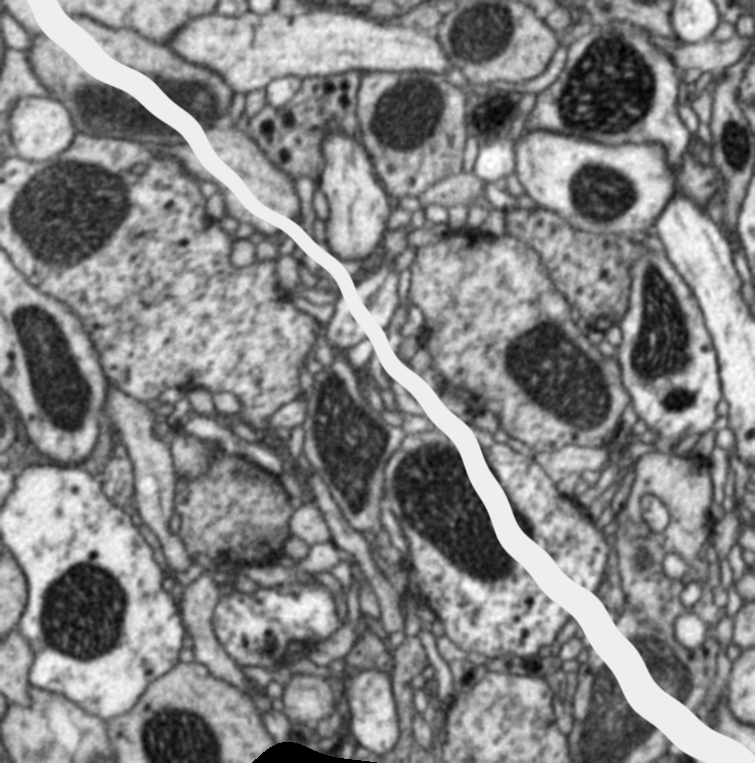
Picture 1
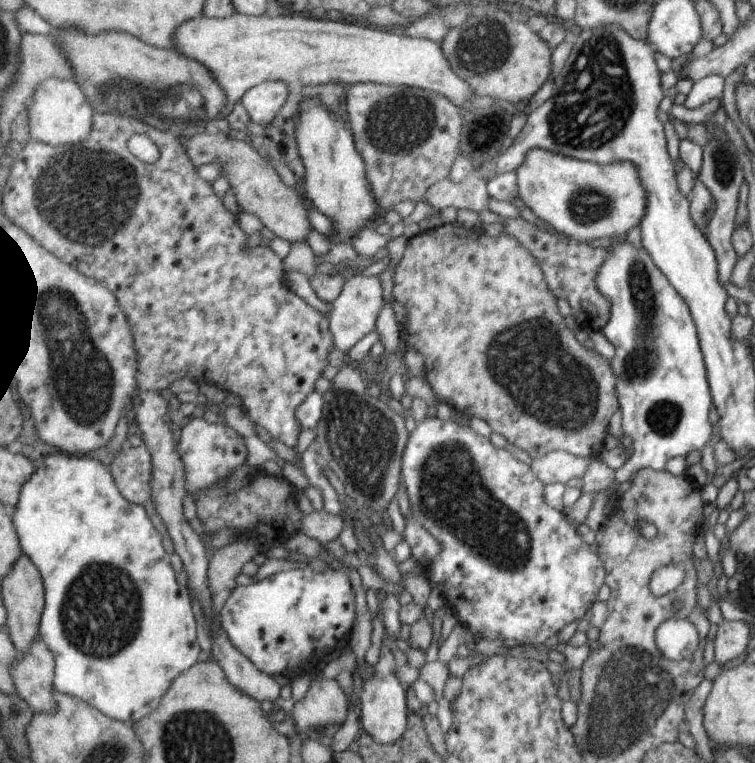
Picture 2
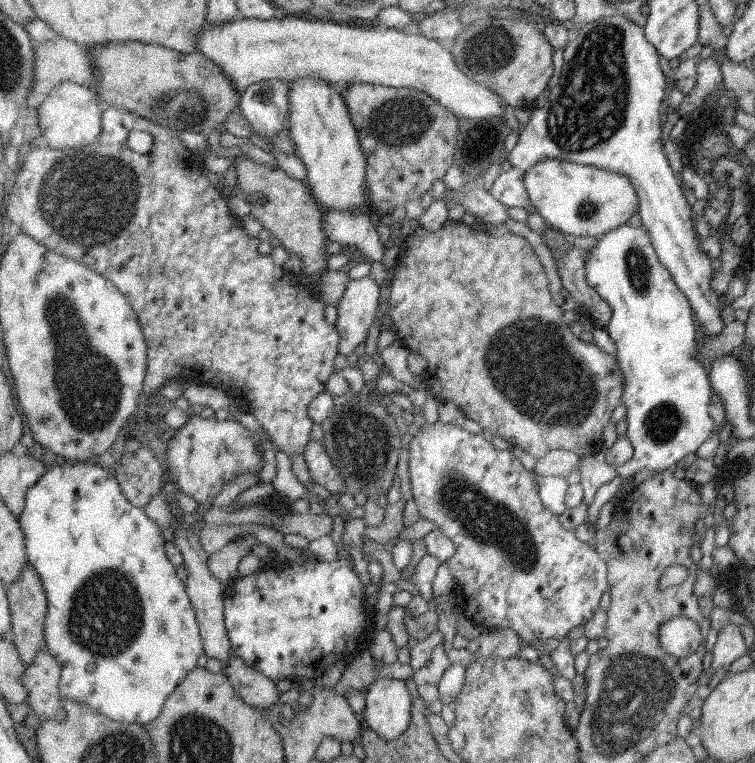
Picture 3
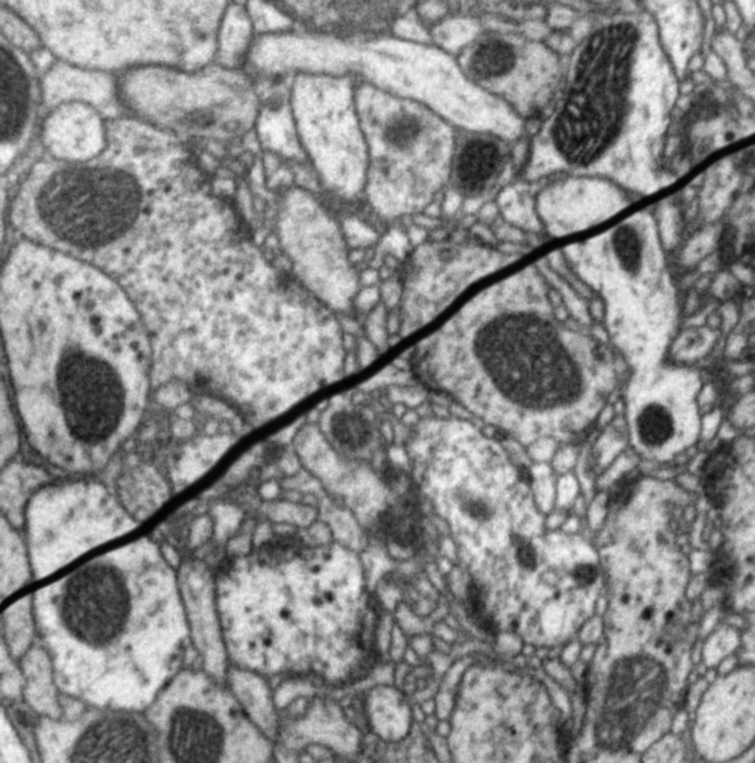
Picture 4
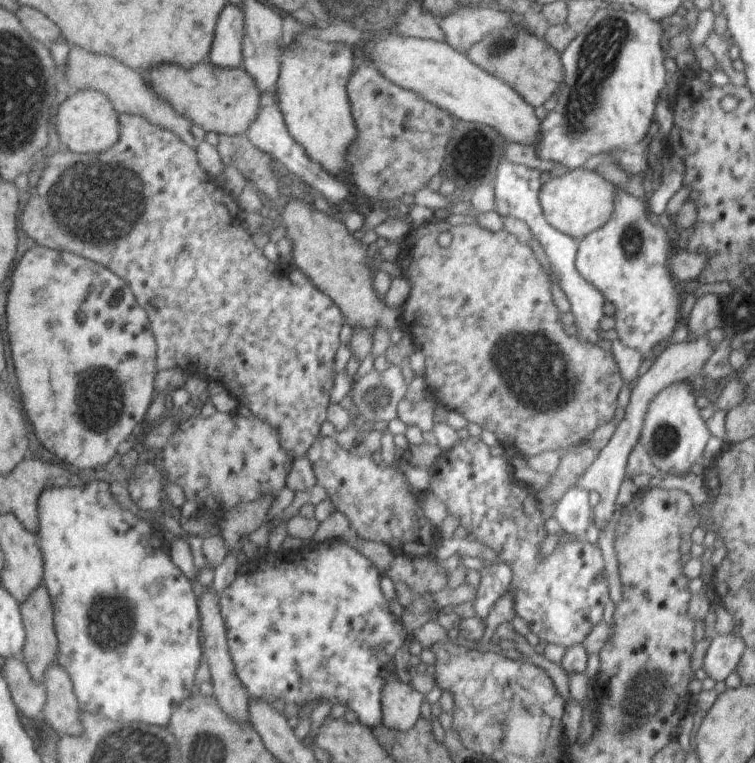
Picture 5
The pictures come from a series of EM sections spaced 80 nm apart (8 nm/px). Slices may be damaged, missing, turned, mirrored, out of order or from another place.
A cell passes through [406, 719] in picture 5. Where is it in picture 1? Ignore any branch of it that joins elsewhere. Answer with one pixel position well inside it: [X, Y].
[373, 719]

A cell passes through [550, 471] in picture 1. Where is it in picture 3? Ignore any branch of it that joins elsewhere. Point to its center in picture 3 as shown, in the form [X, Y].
[560, 463]

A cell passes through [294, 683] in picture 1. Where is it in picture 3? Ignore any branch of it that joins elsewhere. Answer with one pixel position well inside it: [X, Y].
[329, 715]

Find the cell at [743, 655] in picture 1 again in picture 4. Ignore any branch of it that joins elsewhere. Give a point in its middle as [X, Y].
[729, 711]

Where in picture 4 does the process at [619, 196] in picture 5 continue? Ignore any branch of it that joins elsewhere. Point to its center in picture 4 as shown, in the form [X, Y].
[618, 256]

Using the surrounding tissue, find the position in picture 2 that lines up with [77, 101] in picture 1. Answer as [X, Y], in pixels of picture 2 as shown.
[83, 81]

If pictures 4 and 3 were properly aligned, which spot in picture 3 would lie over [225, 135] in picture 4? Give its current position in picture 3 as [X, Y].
[218, 127]

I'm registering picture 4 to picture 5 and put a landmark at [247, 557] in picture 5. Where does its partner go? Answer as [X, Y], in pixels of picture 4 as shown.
[236, 543]

